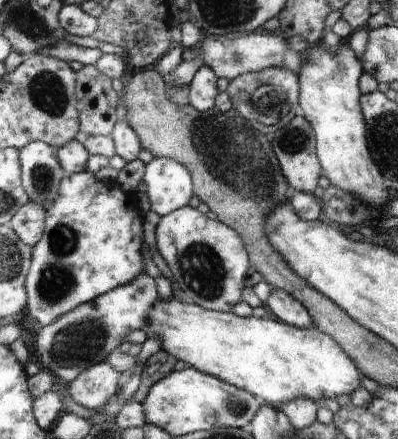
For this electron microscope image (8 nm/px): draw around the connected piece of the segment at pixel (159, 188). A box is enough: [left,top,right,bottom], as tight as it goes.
[143,157,194,217]

